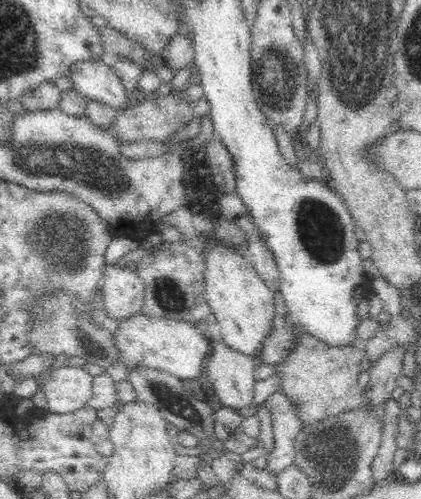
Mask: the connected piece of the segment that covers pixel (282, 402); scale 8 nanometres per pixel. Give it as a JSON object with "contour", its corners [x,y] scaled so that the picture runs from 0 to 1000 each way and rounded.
{"contour":[[[665,784],[641,790],[622,814],[629,814],[641,826],[653,882],[651,902],[637,918],[634,938],[644,950],[658,956],[701,930],[701,878],[717,858],[698,808]]]}

